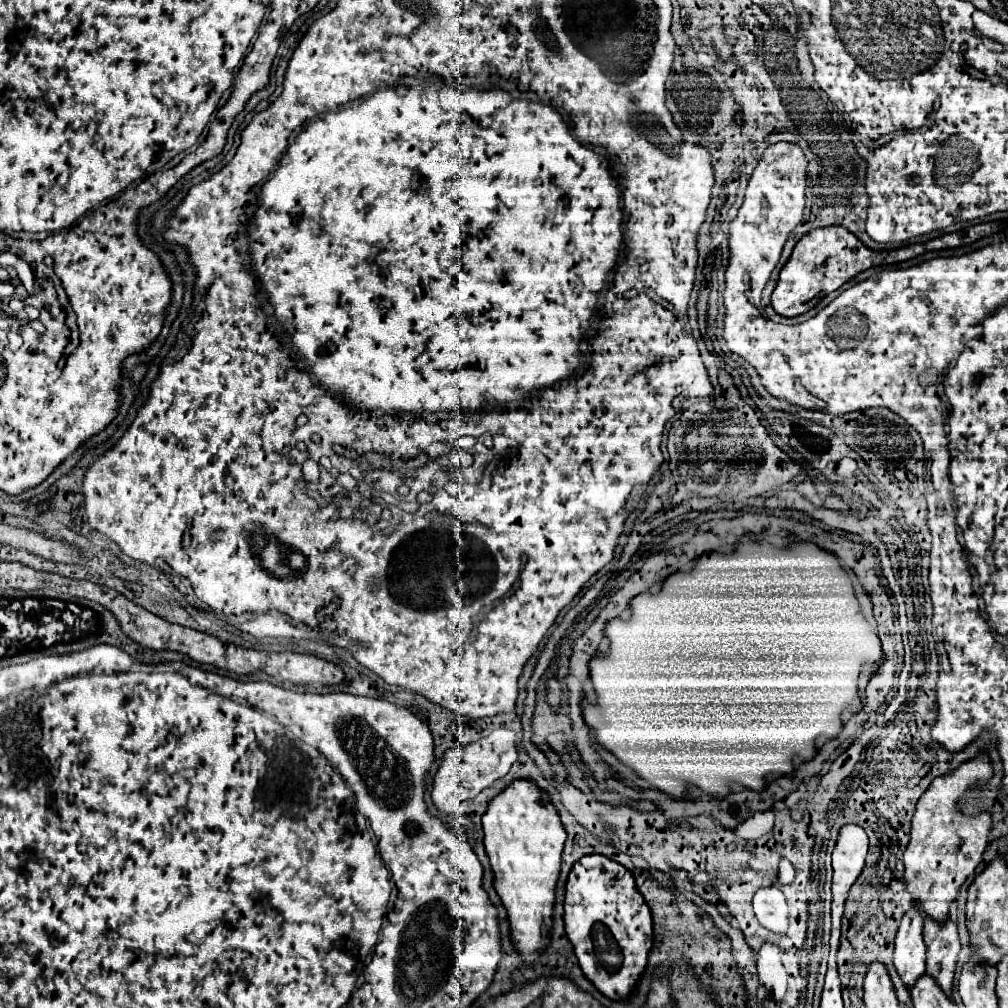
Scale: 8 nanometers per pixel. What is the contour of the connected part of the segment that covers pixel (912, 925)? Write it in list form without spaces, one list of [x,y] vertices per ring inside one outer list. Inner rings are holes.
[[[912,901],[910,909],[900,921],[894,951],[894,965],[906,985],[914,985],[914,981],[926,971],[926,945],[922,937],[922,927],[922,909]]]

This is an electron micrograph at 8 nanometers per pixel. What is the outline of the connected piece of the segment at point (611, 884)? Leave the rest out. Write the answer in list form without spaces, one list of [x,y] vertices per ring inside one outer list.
[[[584,855],[568,873],[564,897],[564,925],[574,953],[584,975],[610,999],[624,999],[636,985],[646,967],[646,957],[652,947],[652,917],[644,897],[636,889],[632,873],[620,863],[604,855]]]

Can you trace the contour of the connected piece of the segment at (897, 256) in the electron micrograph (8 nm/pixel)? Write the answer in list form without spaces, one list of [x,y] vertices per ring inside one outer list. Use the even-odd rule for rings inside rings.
[[[840,225],[814,229],[796,243],[788,263],[780,271],[778,285],[772,293],[772,307],[776,309],[776,313],[780,313],[784,317],[802,315],[802,313],[810,311],[812,307],[816,307],[818,299],[836,291],[846,281],[850,281],[858,273],[866,271],[868,267],[880,265],[880,263],[900,263],[900,261],[906,261],[920,253],[924,253],[922,245],[910,245],[910,247],[902,247],[902,249],[894,249],[894,251],[872,251],[872,249],[864,247],[856,235],[848,233],[848,229],[844,229]]]

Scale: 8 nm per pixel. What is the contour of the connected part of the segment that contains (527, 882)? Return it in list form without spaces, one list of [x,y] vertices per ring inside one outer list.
[[[516,779],[504,791],[500,791],[492,801],[486,805],[486,813],[482,815],[484,827],[484,847],[494,871],[494,887],[508,909],[508,919],[512,927],[512,939],[522,953],[526,963],[536,959],[536,953],[542,951],[550,943],[550,929],[552,929],[552,907],[554,907],[554,887],[560,873],[560,855],[566,843],[566,831],[556,813],[550,795],[540,789],[530,779]]]

